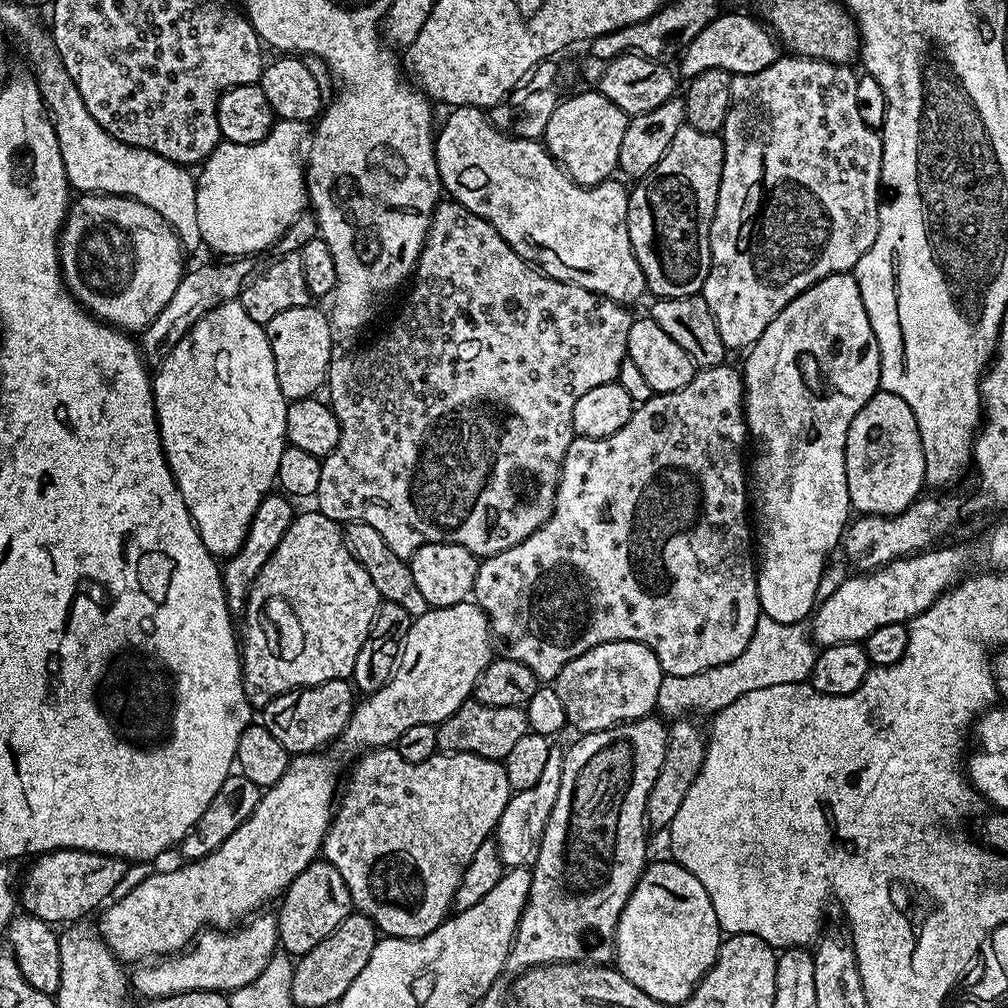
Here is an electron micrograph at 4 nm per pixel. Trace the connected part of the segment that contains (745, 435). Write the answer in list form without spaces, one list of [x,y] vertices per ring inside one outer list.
[[[723,363],[697,371],[696,377],[682,386],[682,390],[653,395],[648,398],[652,400],[633,411],[622,430],[606,438],[595,440],[576,436],[572,439],[560,466],[560,485],[556,487],[556,505],[552,508],[551,518],[534,530],[534,534],[518,542],[518,546],[483,557],[474,578],[474,603],[488,616],[492,639],[500,656],[530,666],[541,682],[552,682],[566,662],[578,658],[578,654],[586,654],[586,650],[594,646],[615,640],[645,644],[658,658],[662,671],[669,676],[698,674],[722,666],[722,662],[730,662],[746,650],[762,613],[756,581],[758,564],[754,559],[754,532],[750,527],[750,484],[746,479],[746,460],[744,464],[744,443],[750,440],[748,421],[744,418],[744,389],[741,373],[728,367]]]

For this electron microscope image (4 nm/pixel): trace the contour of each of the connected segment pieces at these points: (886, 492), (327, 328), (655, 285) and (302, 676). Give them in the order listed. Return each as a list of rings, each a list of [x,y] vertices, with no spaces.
[[[878,390],[854,414],[846,434],[844,461],[848,503],[857,513],[897,516],[917,500],[926,475],[924,451],[918,422],[898,394]]]
[[[313,306],[282,310],[270,318],[266,326],[270,350],[274,354],[274,366],[278,374],[278,386],[284,399],[291,402],[313,395],[316,387],[325,383],[328,364],[332,361],[332,336],[334,329],[331,319]]]
[[[682,127],[670,150],[654,170],[631,189],[628,233],[634,258],[642,266],[644,283],[653,297],[686,298],[703,293],[710,274],[710,226],[718,202],[724,165],[724,142],[719,135]]]
[[[318,510],[311,511],[304,512],[301,516],[299,513],[293,519],[290,530],[286,530],[282,542],[274,550],[274,554],[270,554],[270,558],[262,566],[255,582],[252,583],[252,593],[248,596],[248,606],[244,609],[242,617],[242,623],[244,623],[244,632],[242,628],[244,693],[248,695],[248,701],[254,706],[269,704],[276,696],[281,696],[283,692],[292,692],[296,688],[309,688],[331,680],[348,680],[354,670],[354,662],[358,662],[358,650],[362,650],[372,629],[372,624],[376,621],[376,612],[382,603],[374,582],[370,582],[370,574],[366,574],[366,570],[348,552],[344,544],[343,531],[338,527],[337,521],[326,518]]]

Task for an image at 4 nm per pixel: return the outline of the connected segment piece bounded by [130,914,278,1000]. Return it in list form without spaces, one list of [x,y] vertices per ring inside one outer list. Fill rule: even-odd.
[[[253,915],[243,926],[227,934],[205,935],[203,939],[193,943],[187,950],[181,950],[173,955],[157,959],[155,962],[148,962],[137,967],[140,969],[133,976],[131,973],[130,976],[131,987],[135,991],[137,988],[148,1000],[157,1000],[163,996],[173,996],[182,992],[229,994],[236,988],[254,982],[262,970],[266,969],[266,964],[270,962],[272,956],[278,952],[276,916],[264,915]]]

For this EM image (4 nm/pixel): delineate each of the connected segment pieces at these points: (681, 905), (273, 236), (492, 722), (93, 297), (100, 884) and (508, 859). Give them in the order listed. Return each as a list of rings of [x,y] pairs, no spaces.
[[[665,858],[645,867],[618,918],[614,964],[650,998],[682,1006],[697,982],[712,969],[721,943],[722,929],[706,886],[690,870]]]
[[[276,122],[266,134],[266,138],[262,138],[262,142],[221,142],[208,155],[196,176],[198,230],[205,245],[209,244],[214,251],[221,252],[224,255],[221,257],[224,258],[252,258],[255,257],[255,252],[271,249],[284,237],[286,230],[302,215],[308,204],[306,164],[302,159],[302,145],[309,132],[309,125],[304,122]]]
[[[475,698],[465,700],[450,718],[436,725],[438,749],[441,753],[461,752],[462,754],[478,754],[482,758],[501,762],[510,754],[510,749],[523,738],[527,732],[528,714],[524,708],[514,706],[486,706]]]
[[[84,194],[71,201],[68,217],[60,230],[60,270],[72,297],[88,309],[97,320],[105,321],[129,334],[139,333],[162,306],[174,298],[174,290],[186,271],[185,249],[176,231],[150,206],[128,196]]]
[[[58,848],[35,857],[29,864],[32,865],[18,880],[19,907],[27,915],[42,918],[47,924],[64,926],[69,922],[83,921],[87,912],[95,913],[112,896],[114,886],[122,882],[129,861],[122,856]]]
[[[554,750],[550,758],[546,758],[546,766],[542,775],[530,790],[513,792],[506,802],[506,810],[502,810],[502,818],[496,823],[494,839],[496,848],[505,869],[528,868],[535,865],[536,855],[542,842],[542,834],[546,830],[546,822],[550,822],[550,810],[554,810],[554,802],[558,802],[558,786],[562,786],[562,766],[564,752]]]

